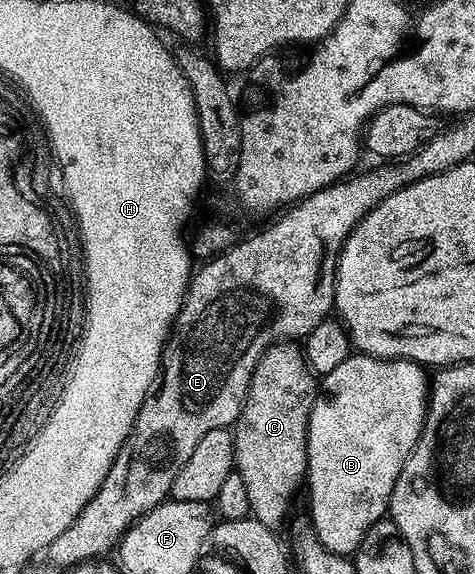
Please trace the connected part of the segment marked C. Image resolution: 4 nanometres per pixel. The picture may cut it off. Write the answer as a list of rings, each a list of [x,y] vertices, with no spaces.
[[[278,342],[272,344],[272,346],[264,352],[259,358],[259,362],[255,366],[253,371],[253,377],[251,378],[251,386],[247,390],[247,398],[243,402],[241,412],[237,416],[237,423],[232,429],[233,433],[233,462],[235,470],[239,474],[239,478],[243,478],[243,482],[247,485],[247,495],[249,495],[249,501],[251,501],[251,516],[252,519],[263,522],[270,526],[278,526],[277,524],[284,525],[287,517],[290,515],[289,507],[293,504],[293,495],[297,491],[302,491],[303,485],[307,480],[307,469],[309,466],[309,419],[311,418],[311,410],[313,409],[313,403],[317,401],[319,395],[319,380],[315,375],[312,368],[309,367],[309,363],[305,360],[304,351],[296,343],[293,342]]]

